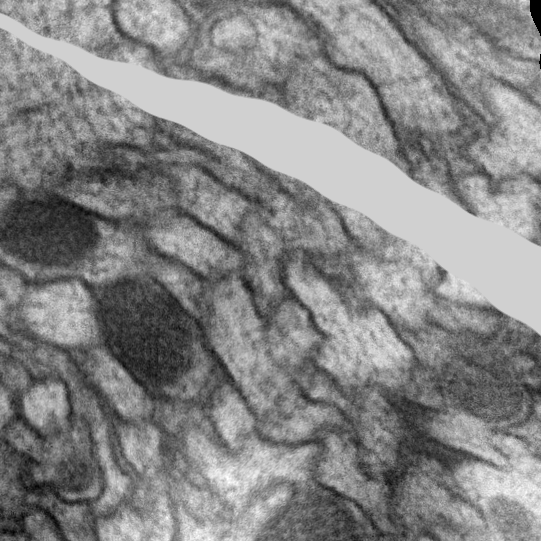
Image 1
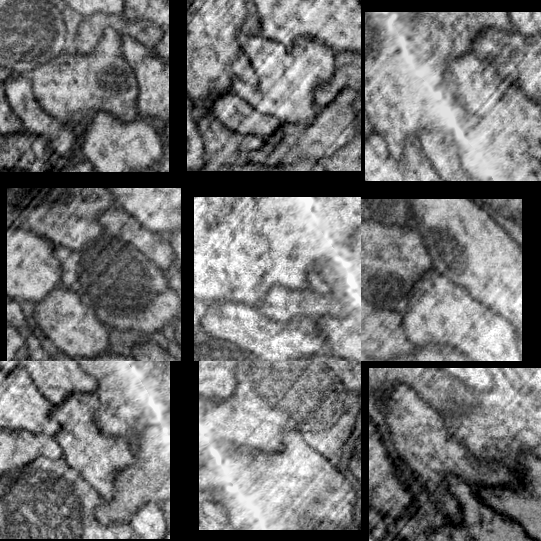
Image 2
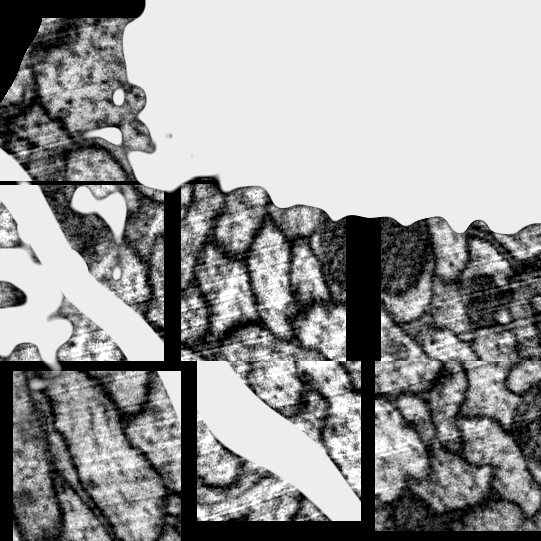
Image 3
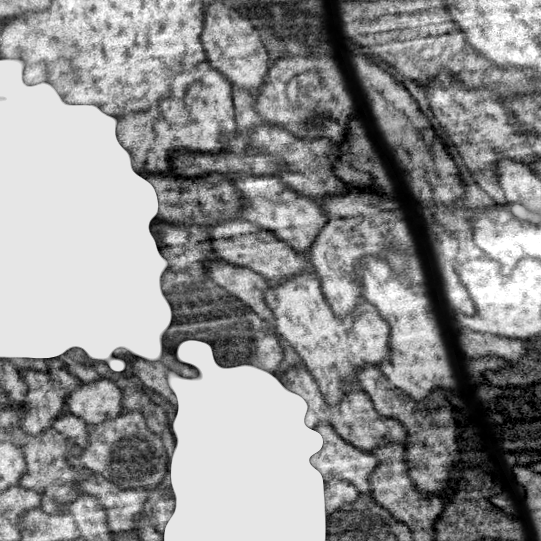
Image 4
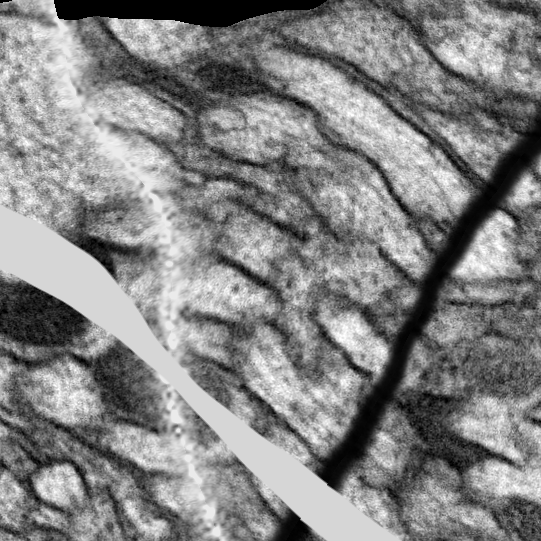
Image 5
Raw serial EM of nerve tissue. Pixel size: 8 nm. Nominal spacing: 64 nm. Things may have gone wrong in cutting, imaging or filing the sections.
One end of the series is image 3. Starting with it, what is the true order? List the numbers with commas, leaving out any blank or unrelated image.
3, 5, 1, 4, 2

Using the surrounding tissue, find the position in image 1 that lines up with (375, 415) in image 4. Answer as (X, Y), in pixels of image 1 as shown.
(304, 402)

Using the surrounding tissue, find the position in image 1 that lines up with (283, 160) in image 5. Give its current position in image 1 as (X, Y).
(284, 85)

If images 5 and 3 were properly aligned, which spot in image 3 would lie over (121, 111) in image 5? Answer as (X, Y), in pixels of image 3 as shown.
(97, 167)

